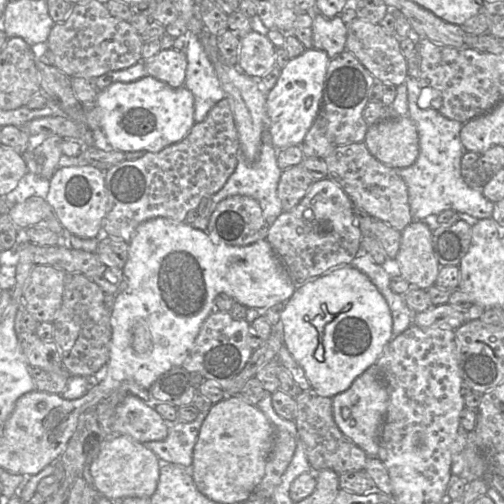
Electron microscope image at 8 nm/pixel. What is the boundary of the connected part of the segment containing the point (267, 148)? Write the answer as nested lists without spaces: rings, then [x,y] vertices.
[[[264,129],[262,133],[261,151],[257,160],[254,162],[247,161],[240,151],[239,161],[234,172],[230,175],[224,186],[210,197],[207,207],[191,224],[191,226],[202,231],[207,231],[210,217],[215,211],[217,205],[228,197],[242,195],[252,197],[259,202],[263,217],[270,227],[277,217],[283,212],[281,201],[277,195],[277,188],[282,170],[279,168],[277,163],[276,151],[277,149],[272,144],[269,129]]]

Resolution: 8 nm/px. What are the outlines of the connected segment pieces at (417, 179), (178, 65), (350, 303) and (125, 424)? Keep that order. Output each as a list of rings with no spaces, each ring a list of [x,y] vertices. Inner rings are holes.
[[[408,75],[405,84],[408,91],[408,117],[415,123],[419,135],[419,155],[411,166],[396,171],[407,185],[413,221],[432,221],[445,210],[453,210],[471,221],[491,218],[494,203],[480,190],[469,187],[461,176],[461,159],[466,152],[460,141],[462,123],[448,119],[432,107],[418,106],[419,99],[426,97],[419,79]]]
[[[174,48],[161,49],[156,55],[141,60],[146,73],[172,88],[184,86],[187,58],[183,51]]]
[[[351,265],[335,268],[314,280],[297,285],[293,295],[284,304],[280,320],[283,324],[284,346],[303,368],[311,388],[318,394],[330,398],[346,391],[360,374],[376,364],[391,340],[393,326],[391,311],[385,298],[364,273]],[[322,304],[326,305],[327,313],[322,310]],[[319,314],[324,314],[322,319],[326,315],[326,322],[329,322],[322,332],[322,361],[316,360],[314,356],[320,342],[320,331],[314,326],[313,319]]]
[[[129,394],[116,408],[113,431],[145,443],[164,440],[168,435],[168,426],[152,405]]]

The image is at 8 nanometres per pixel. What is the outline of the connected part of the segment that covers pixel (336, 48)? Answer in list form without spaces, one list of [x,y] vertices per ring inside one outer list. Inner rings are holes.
[[[318,12],[312,17],[313,48],[323,50],[330,59],[346,50],[347,27],[338,16],[327,18]]]

